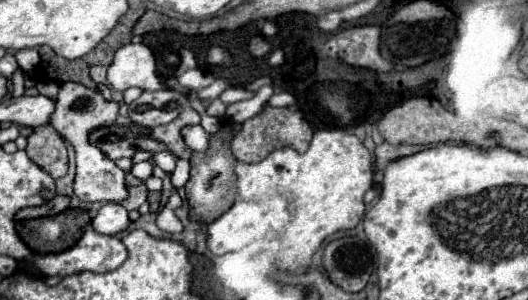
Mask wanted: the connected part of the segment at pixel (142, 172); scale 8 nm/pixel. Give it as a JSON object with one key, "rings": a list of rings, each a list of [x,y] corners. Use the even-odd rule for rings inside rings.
{"rings":[[[142,161],[142,163],[136,163],[134,167],[132,167],[132,175],[134,177],[138,177],[138,179],[148,179],[150,175],[152,175],[152,163],[150,161]]]}

